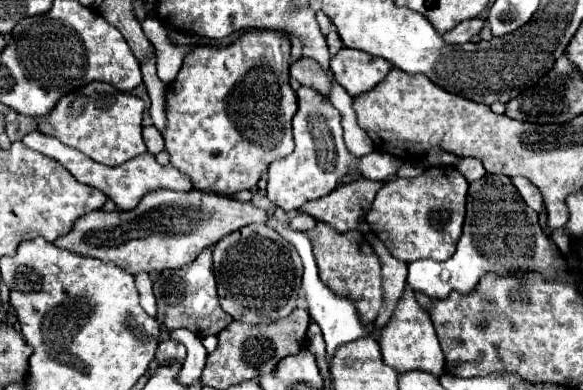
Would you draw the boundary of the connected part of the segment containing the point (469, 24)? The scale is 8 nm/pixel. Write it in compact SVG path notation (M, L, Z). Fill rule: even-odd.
M481 17L467 19L467 21L459 23L455 29L447 31L447 33L443 35L443 39L445 39L447 43L459 43L459 45L461 45L461 43L467 43L473 35L477 35L483 27L485 27L485 19L481 19Z

